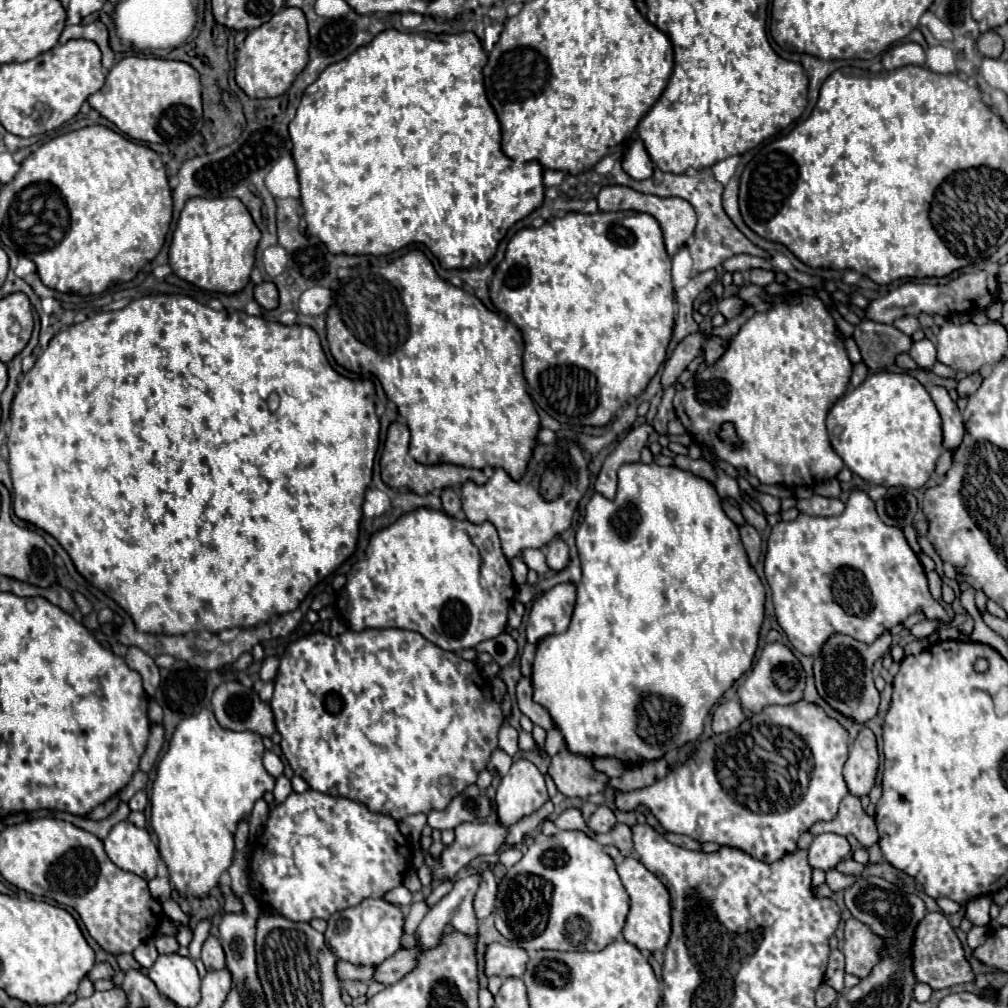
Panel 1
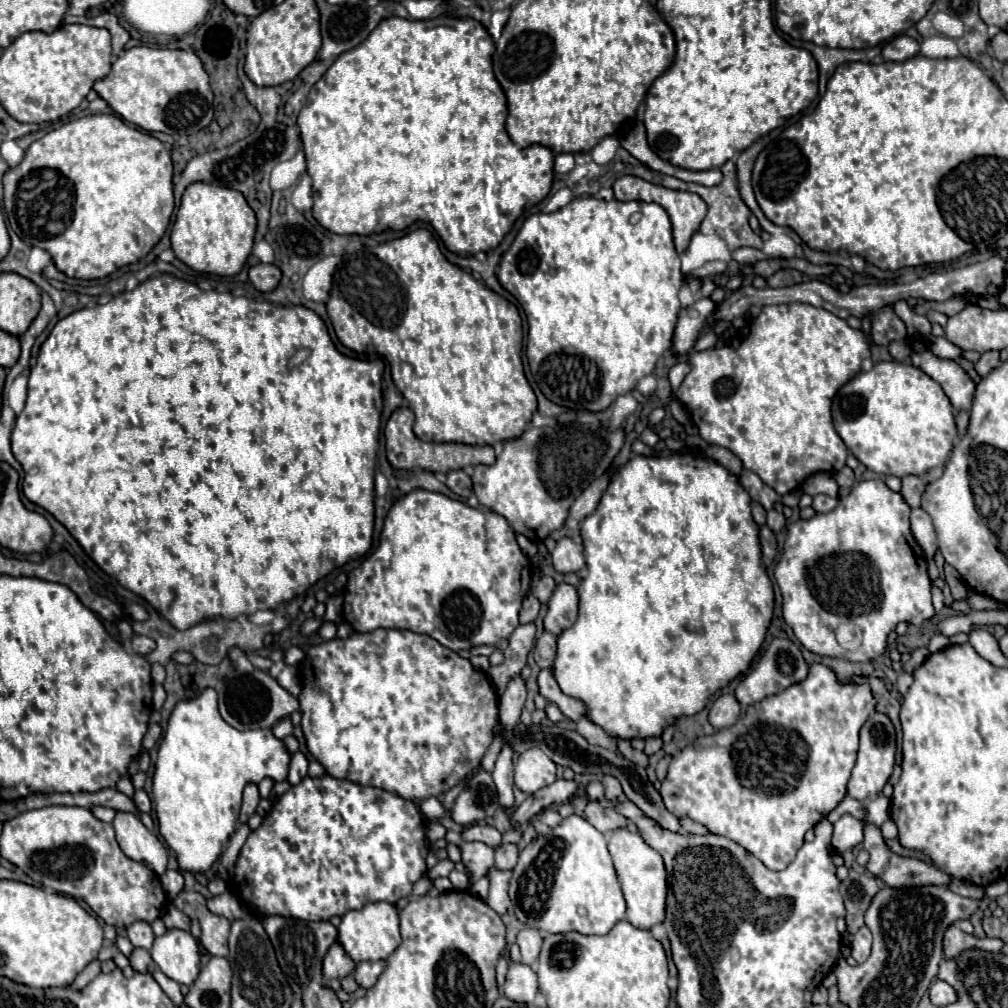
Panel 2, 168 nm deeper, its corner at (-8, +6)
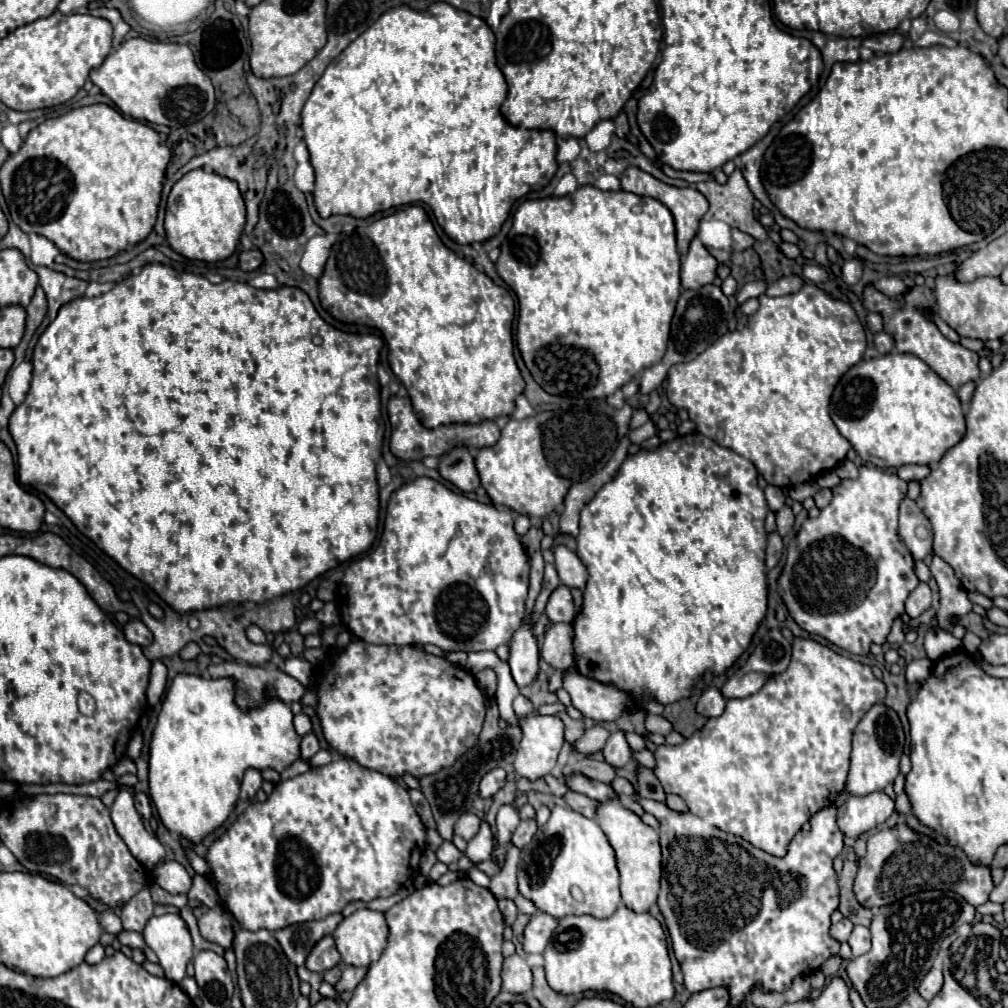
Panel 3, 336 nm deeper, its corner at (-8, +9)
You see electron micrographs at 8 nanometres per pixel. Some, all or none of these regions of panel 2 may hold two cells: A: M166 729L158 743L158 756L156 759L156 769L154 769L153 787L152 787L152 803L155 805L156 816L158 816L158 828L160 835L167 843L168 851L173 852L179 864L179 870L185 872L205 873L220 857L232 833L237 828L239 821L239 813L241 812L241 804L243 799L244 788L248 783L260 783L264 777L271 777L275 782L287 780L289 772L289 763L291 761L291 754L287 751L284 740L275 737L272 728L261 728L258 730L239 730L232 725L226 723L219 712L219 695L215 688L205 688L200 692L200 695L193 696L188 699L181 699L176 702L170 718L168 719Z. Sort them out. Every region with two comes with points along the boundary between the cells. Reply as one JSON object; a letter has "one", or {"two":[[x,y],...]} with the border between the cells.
{"A":"one"}

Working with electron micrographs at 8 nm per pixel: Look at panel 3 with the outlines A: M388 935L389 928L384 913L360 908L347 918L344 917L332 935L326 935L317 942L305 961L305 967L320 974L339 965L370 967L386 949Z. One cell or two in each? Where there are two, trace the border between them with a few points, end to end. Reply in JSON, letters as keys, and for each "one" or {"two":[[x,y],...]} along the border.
{"A":{"two":[[330,935],[333,937],[335,948],[342,964]]}}

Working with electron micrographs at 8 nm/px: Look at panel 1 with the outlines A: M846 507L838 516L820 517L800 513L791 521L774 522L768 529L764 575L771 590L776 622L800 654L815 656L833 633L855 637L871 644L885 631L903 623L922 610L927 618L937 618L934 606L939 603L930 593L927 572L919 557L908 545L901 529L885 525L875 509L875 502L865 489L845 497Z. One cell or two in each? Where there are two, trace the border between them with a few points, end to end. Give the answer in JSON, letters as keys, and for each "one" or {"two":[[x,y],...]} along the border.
{"A":"one"}

